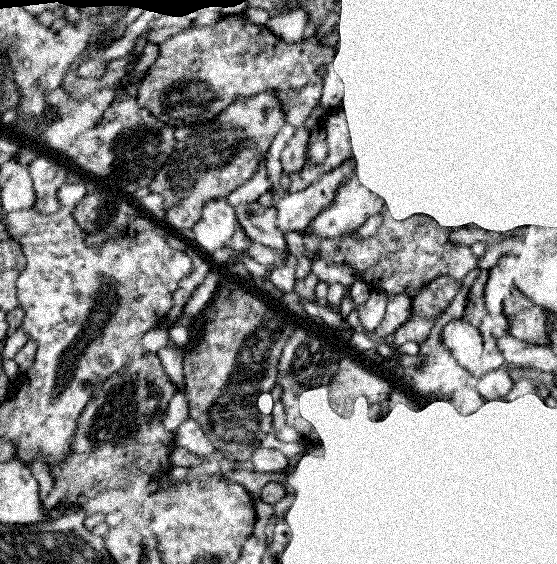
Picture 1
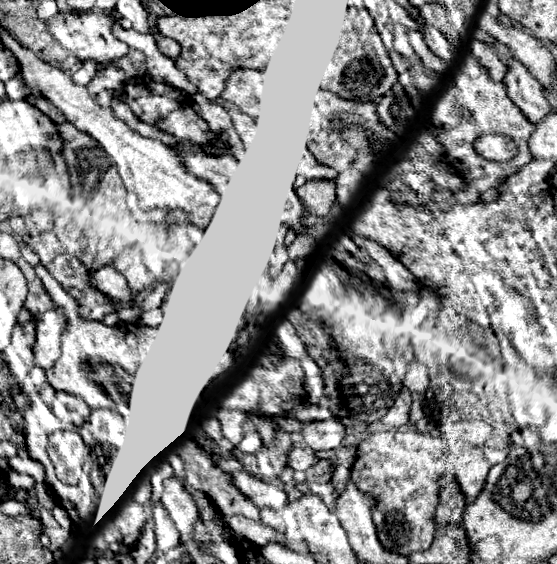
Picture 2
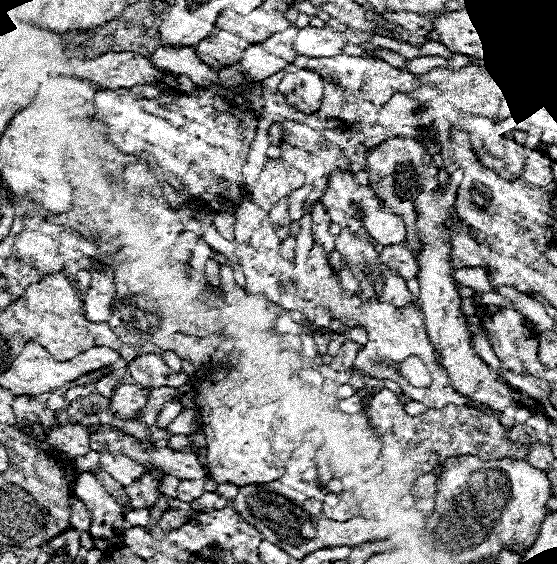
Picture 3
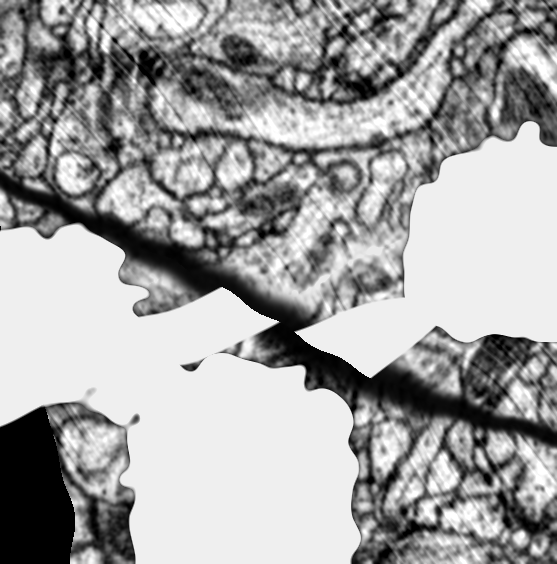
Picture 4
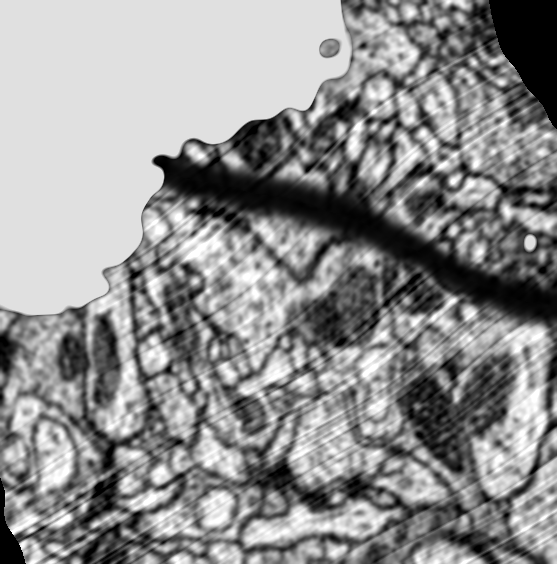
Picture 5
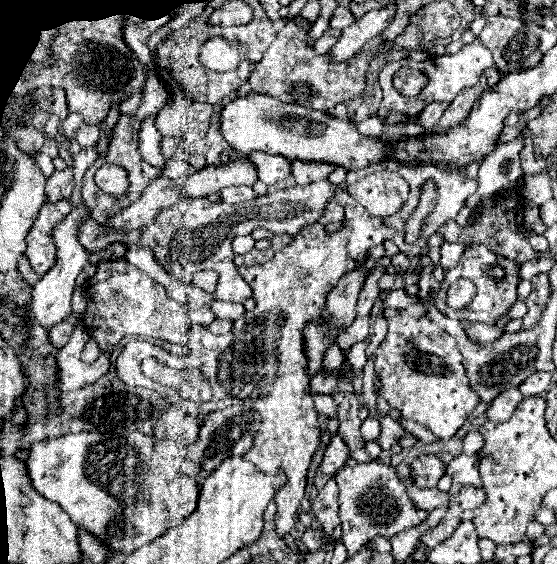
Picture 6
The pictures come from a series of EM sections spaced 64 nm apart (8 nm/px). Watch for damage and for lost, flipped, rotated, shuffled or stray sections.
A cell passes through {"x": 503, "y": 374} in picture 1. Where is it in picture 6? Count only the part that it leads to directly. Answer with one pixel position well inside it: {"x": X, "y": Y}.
{"x": 537, "y": 384}

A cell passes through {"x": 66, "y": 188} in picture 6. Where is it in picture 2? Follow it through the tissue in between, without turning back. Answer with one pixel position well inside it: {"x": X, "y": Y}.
{"x": 524, "y": 92}

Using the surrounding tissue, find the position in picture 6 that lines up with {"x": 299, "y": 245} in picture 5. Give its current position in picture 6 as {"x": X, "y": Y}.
{"x": 308, "y": 330}

